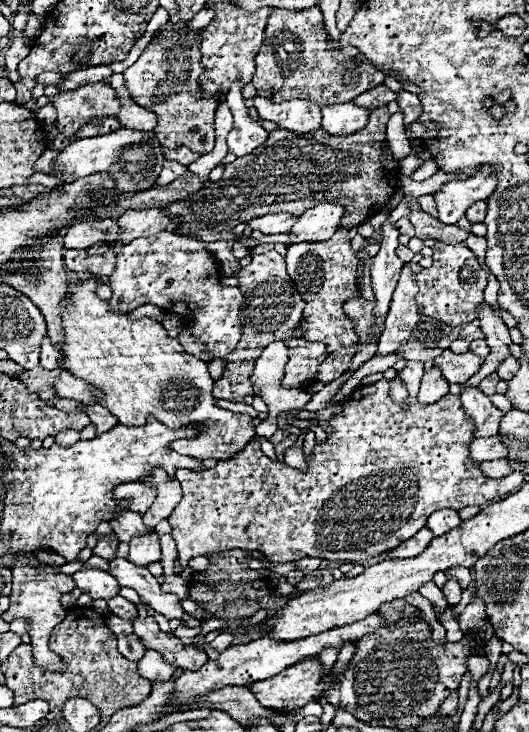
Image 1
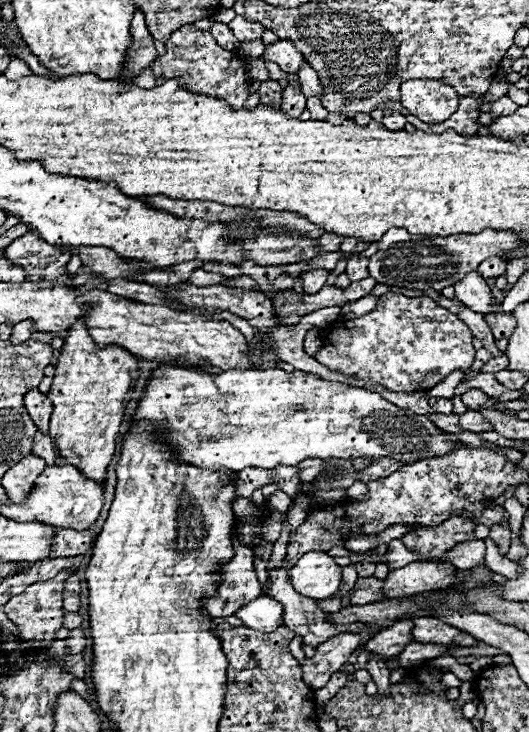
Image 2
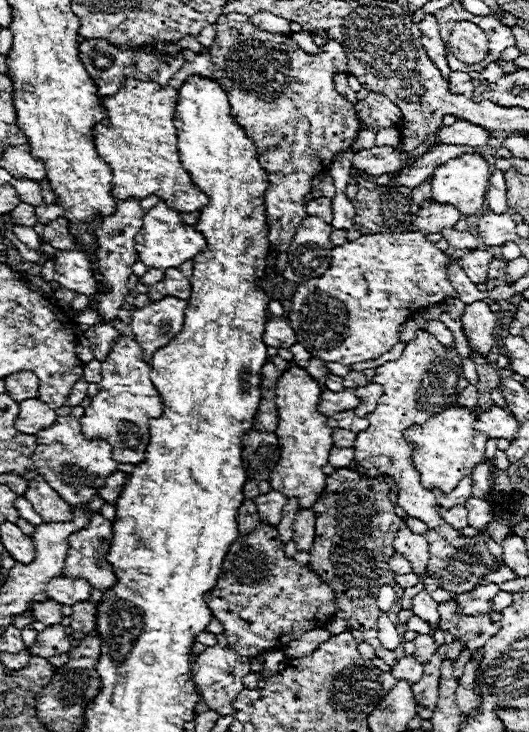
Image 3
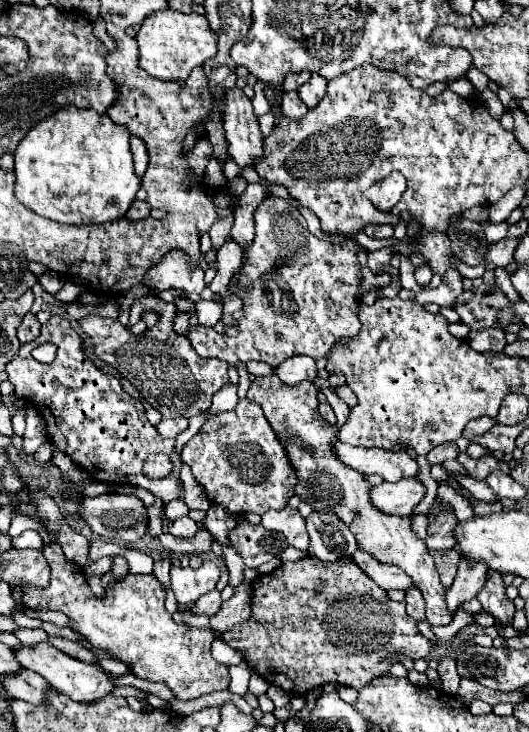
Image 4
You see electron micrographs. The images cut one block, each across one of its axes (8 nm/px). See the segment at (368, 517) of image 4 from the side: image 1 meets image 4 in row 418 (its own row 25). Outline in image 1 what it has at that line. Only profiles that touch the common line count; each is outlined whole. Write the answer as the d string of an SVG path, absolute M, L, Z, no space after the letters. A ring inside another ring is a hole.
M318 8L312 10L272 10L266 26L266 38L262 44L260 54L256 56L256 74L252 78L252 86L256 94L268 98L272 102L286 102L286 100L310 100L316 106L328 104L346 104L352 102L356 96L384 84L386 74L372 66L368 58L356 60L356 56L344 56L342 52L334 52L328 40L328 30L324 28L324 18Z

